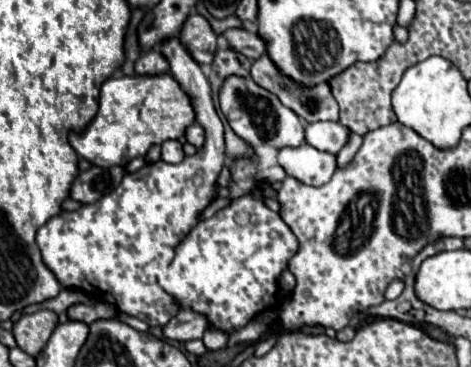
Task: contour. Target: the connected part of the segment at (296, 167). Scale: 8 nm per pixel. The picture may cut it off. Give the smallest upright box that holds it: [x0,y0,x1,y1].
[277,143,337,185]

